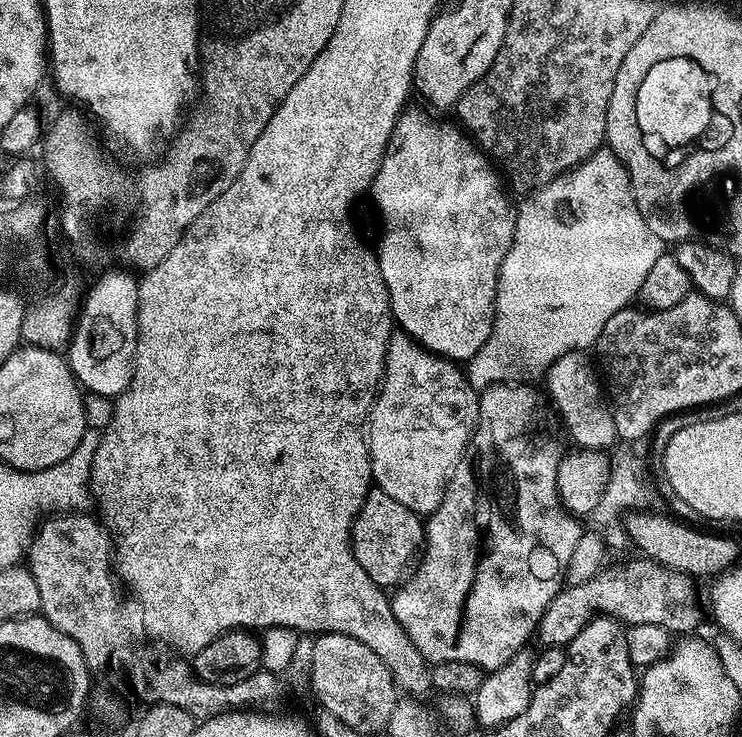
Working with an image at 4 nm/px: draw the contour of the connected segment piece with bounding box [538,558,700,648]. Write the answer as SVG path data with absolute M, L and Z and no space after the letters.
M640 558L629 568L601 570L584 585L569 585L550 602L542 614L538 640L549 648L564 648L586 626L593 616L611 616L625 626L657 624L673 634L692 634L700 624L700 604L696 601L696 584L693 577L673 568Z

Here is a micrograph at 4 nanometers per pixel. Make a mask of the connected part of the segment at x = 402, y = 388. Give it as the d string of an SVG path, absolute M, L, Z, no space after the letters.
M394 334L388 339L388 353L384 363L384 381L372 411L366 421L368 454L372 457L372 479L379 491L390 494L394 502L402 502L417 514L430 514L444 498L448 480L456 465L465 459L480 417L480 397L477 389L470 386L467 375L459 363L434 356L417 340L403 334Z

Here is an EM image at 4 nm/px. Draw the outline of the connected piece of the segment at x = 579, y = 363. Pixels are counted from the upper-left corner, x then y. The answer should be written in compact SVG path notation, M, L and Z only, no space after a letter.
M583 351L562 354L562 358L555 360L546 370L548 376L546 392L558 413L558 419L567 439L571 443L573 440L576 443L573 445L577 449L598 452L611 449L617 443L618 437L597 365L593 357L589 356Z

